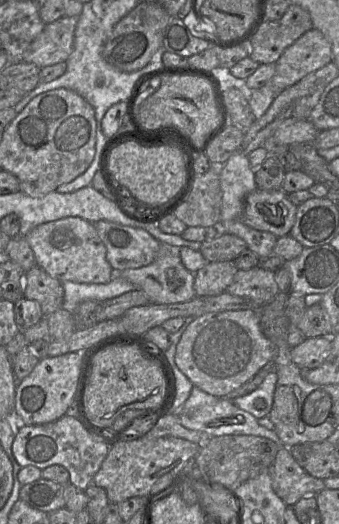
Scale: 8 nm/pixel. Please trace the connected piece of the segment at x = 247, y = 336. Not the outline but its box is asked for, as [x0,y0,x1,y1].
[174,310,274,397]

